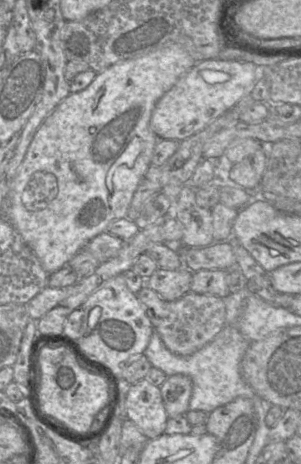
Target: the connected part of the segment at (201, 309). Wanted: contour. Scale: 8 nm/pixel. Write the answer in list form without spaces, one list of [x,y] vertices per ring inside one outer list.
[[[146,280],[145,285],[136,293],[136,296],[143,304],[154,331],[159,334],[165,346],[177,355],[187,356],[200,350],[207,343],[211,342],[226,325],[226,307],[223,298],[219,296],[189,291],[177,300],[167,301],[146,286]]]

